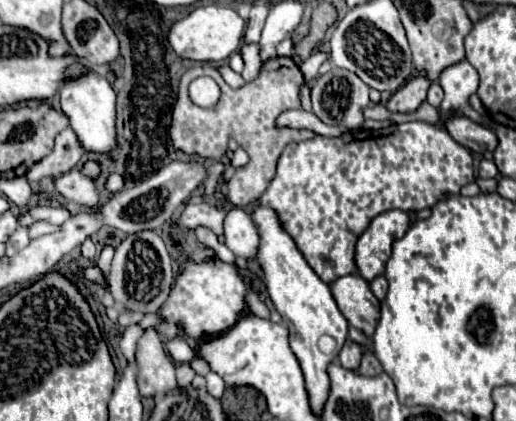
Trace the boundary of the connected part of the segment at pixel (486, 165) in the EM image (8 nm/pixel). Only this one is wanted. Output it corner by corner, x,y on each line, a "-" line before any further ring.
483,159
483,161
481,161
481,167
479,167
479,177
483,177
483,179
493,179
493,177
497,177
497,175
499,175
497,165
495,165
493,161

